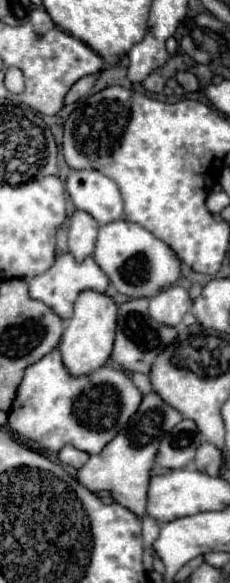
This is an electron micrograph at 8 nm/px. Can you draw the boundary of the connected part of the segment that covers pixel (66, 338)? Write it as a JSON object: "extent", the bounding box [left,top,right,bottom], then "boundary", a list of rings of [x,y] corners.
{"extent":[59,290,117,376],"boundary":[[[83,290],[75,302],[75,312],[69,318],[59,350],[63,356],[65,368],[73,376],[91,374],[93,370],[101,368],[113,350],[113,338],[117,330],[117,304],[107,294],[97,294],[95,290]]]}

